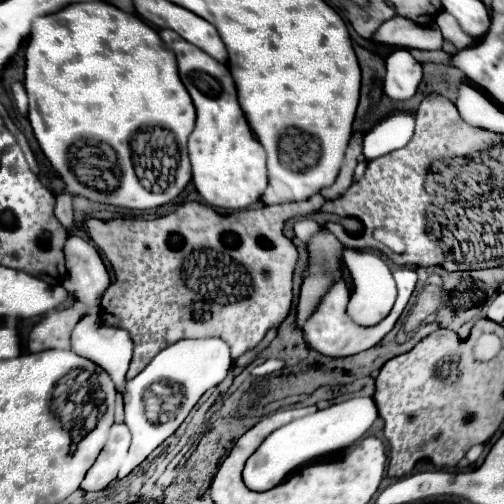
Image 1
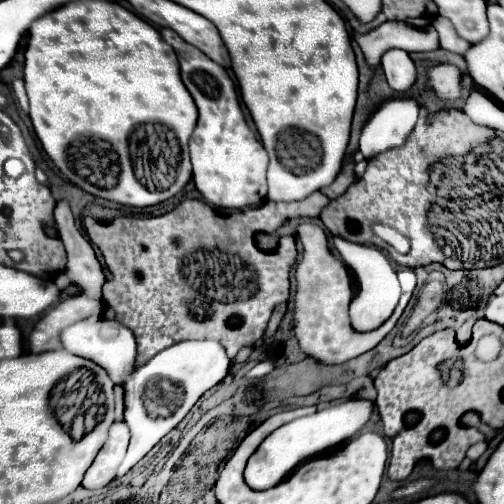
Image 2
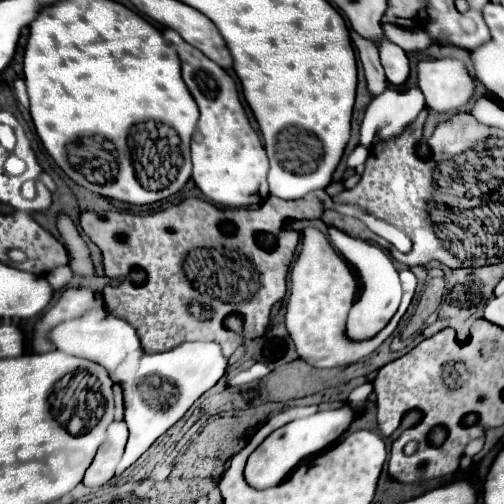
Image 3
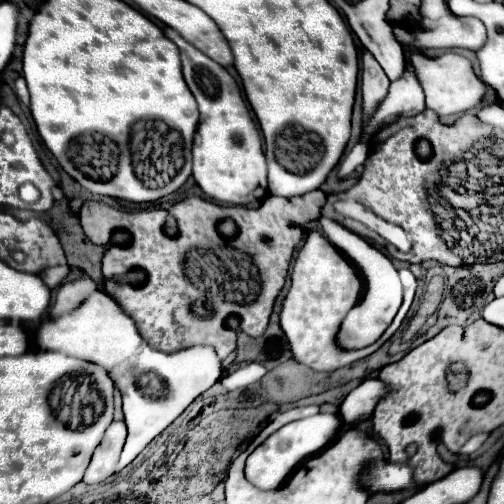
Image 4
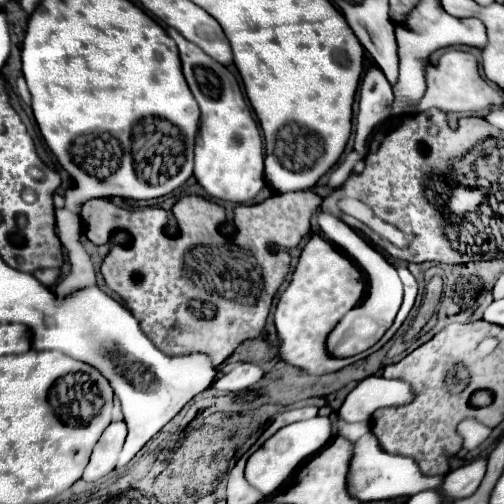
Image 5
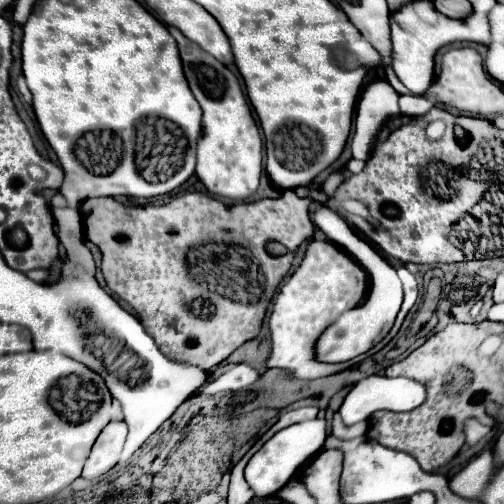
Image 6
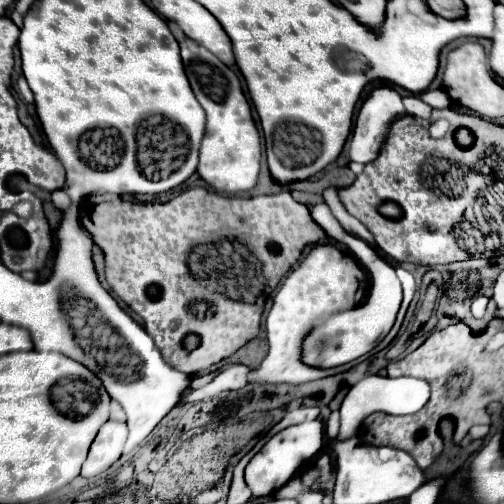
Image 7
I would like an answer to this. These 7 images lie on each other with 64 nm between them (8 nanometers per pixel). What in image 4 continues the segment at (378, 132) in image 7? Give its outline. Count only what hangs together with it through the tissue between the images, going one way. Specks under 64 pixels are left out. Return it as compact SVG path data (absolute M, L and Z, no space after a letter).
M362 48L362 94L364 94L364 120L374 112L378 102L388 94L390 80L370 54L370 50Z

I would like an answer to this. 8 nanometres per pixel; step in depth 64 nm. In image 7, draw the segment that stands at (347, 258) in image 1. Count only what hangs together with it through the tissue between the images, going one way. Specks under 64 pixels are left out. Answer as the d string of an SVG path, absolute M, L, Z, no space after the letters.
M324 202L316 204L312 208L312 218L332 240L346 244L348 250L354 254L354 258L372 276L372 290L364 304L360 304L352 310L334 314L328 320L322 320L314 328L314 332L308 336L308 340L304 340L304 362L312 364L312 366L320 366L320 368L332 368L332 366L340 366L340 364L346 364L346 362L352 362L352 360L364 356L390 332L390 328L394 326L396 314L400 310L400 304L402 304L402 286L400 286L400 280L398 280L394 268L390 264L386 264L364 240L348 234L340 226L340 222L332 216L330 208Z

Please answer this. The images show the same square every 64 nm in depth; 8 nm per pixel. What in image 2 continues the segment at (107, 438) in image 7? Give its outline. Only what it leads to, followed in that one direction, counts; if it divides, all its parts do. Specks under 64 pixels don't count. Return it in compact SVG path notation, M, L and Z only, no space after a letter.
M114 422L110 426L110 438L98 452L92 466L86 470L82 486L88 490L96 490L110 484L116 478L118 466L126 456L128 442L130 442L130 430L126 422Z

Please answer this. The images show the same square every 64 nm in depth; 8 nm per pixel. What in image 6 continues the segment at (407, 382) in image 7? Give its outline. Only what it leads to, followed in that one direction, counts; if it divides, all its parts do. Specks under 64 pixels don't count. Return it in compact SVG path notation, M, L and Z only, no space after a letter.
M368 376L360 380L346 396L344 404L340 406L340 416L344 424L356 424L360 420L366 420L376 410L394 410L394 412L408 412L418 408L424 402L424 386L410 378L388 378L388 376Z

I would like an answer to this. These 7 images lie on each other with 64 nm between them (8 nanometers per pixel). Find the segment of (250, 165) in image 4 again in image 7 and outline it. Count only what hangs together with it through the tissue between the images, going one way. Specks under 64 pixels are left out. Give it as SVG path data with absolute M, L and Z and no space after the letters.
M172 22L168 26L180 44L184 70L194 90L194 96L206 112L206 134L200 146L198 174L214 192L226 196L240 196L256 186L258 172L260 172L260 156L262 156L260 134L252 120L252 110L242 92L240 80L212 52L208 52L204 46L190 40L178 28L178 24Z

